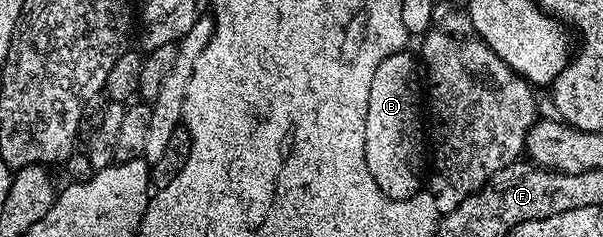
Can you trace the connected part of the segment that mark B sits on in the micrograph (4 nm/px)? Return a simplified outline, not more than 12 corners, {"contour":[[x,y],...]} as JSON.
{"contour":[[393,54],[368,92],[364,156],[387,198],[419,193],[416,58]]}

